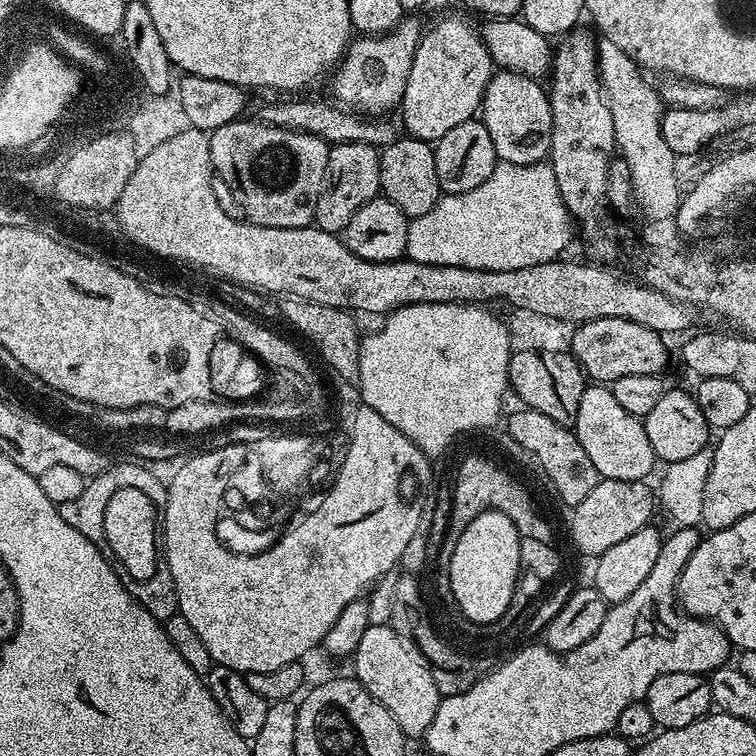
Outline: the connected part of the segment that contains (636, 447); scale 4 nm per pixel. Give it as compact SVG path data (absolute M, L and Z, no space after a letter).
M599 382L585 387L582 402L578 402L574 431L578 442L582 442L582 450L586 450L590 462L594 462L594 470L605 480L633 476L635 480L647 481L652 467L657 467L654 446L650 446L650 438L646 438L643 419L629 414L614 398L611 387Z

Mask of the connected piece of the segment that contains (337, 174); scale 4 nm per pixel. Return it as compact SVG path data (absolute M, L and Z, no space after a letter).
M346 142L345 144L334 144L328 149L328 175L324 181L324 190L318 198L318 206L316 207L315 223L324 227L327 232L337 234L343 233L344 227L350 222L350 218L354 218L354 214L358 210L362 210L362 206L366 206L366 202L370 202L374 197L381 195L380 191L380 152L375 144L363 144L362 142Z

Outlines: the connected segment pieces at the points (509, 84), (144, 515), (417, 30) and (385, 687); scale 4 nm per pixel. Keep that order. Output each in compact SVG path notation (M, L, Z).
M505 70L493 71L484 91L482 119L490 139L494 141L497 161L506 164L539 164L549 159L552 151L552 104L539 79Z
M126 487L114 492L110 501L104 504L103 514L104 542L110 546L111 555L124 566L123 571L134 580L144 582L156 572L158 549L158 512L142 490Z
M405 18L388 32L379 35L364 34L353 39L331 73L331 95L343 107L373 118L383 117L391 108L392 111L399 109L421 35L422 24L420 28L418 21Z
M369 623L366 634L362 634L362 642L358 642L354 653L356 660L355 679L374 697L398 722L405 737L422 738L430 730L430 722L434 722L434 714L438 714L438 706L442 699L438 686L434 686L434 678L426 662L418 659L418 653L410 646L402 643L402 638L387 623Z

